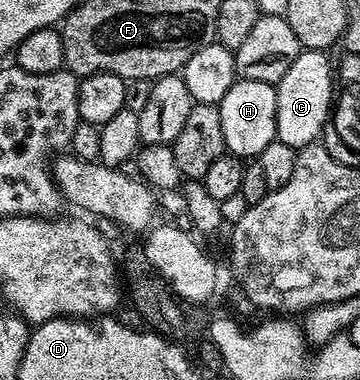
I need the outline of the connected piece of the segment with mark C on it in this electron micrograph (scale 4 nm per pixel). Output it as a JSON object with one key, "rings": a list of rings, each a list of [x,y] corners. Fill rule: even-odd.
{"rings":[[[302,49],[295,57],[295,65],[287,69],[277,88],[277,139],[294,149],[304,149],[322,138],[331,119],[331,108],[335,103],[335,67],[329,64],[325,51]]]}

